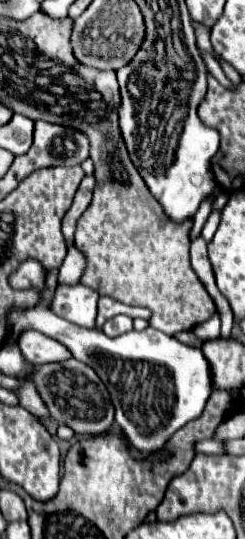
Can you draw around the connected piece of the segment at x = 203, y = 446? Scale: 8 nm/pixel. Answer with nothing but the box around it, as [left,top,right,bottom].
[195,440,223,454]

